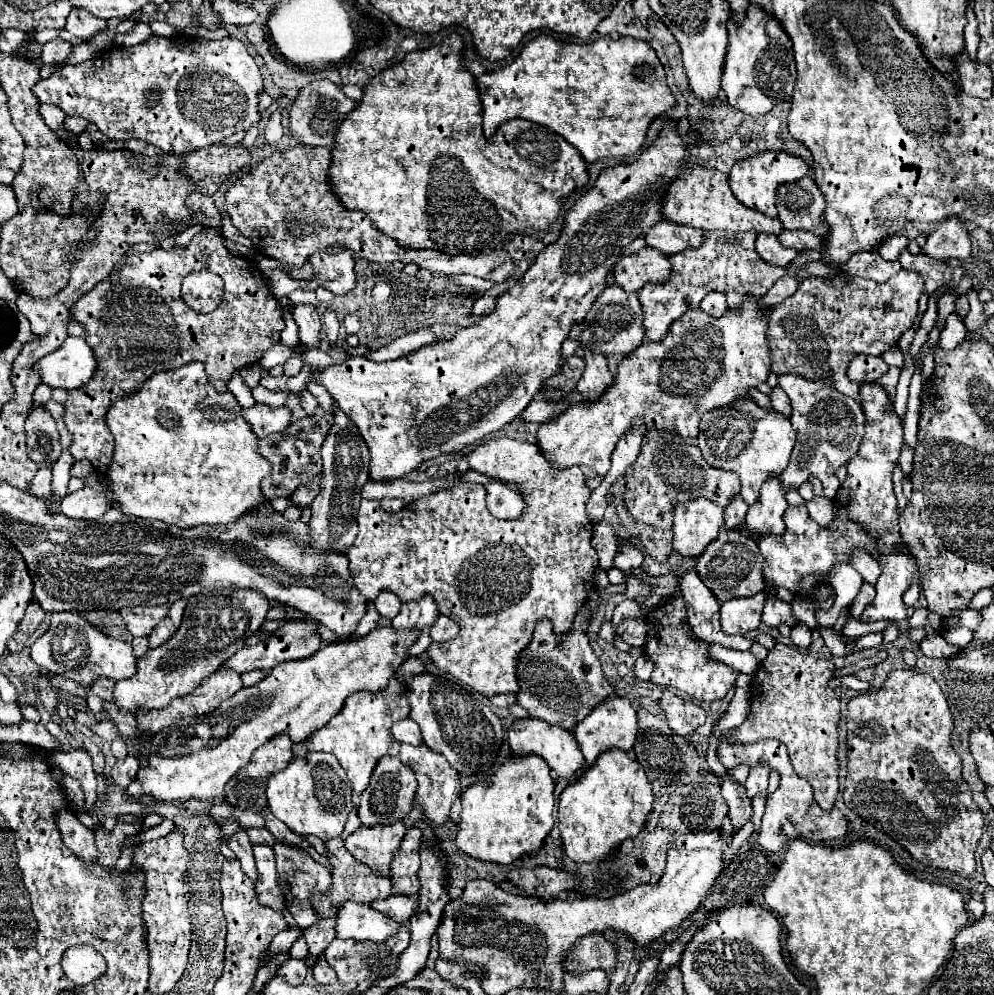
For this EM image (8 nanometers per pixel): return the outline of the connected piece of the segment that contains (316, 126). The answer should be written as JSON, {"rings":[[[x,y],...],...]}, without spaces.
{"rings":[[[314,80],[306,88],[302,88],[292,104],[290,110],[290,132],[296,136],[300,142],[308,146],[324,146],[324,148],[334,148],[334,136],[338,132],[338,126],[344,122],[344,118],[356,108],[356,102],[348,98],[340,86],[336,86],[330,80]]]}

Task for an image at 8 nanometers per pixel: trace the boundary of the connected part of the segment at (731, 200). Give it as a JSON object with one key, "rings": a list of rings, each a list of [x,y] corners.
{"rings":[[[688,168],[684,170],[668,188],[662,198],[662,218],[700,228],[700,230],[730,230],[730,232],[768,232],[778,234],[782,230],[782,224],[778,218],[766,218],[764,214],[758,214],[756,210],[750,210],[748,206],[742,206],[736,196],[730,190],[728,176],[718,170],[708,168]]]}

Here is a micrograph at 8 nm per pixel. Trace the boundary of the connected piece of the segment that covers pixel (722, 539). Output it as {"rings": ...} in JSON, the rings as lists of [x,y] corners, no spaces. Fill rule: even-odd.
{"rings":[[[722,530],[722,534],[714,542],[710,542],[710,546],[706,546],[706,550],[698,556],[696,564],[698,576],[720,602],[740,596],[750,598],[756,592],[764,590],[762,568],[764,568],[764,558],[756,542],[748,536],[740,536],[736,530]]]}

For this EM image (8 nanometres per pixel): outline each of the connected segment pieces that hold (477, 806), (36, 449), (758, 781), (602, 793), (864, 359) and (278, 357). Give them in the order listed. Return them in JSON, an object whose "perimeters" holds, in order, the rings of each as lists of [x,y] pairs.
{"perimeters":[[[[536,754],[510,756],[492,776],[492,784],[474,784],[462,794],[462,814],[456,844],[468,856],[512,864],[522,854],[534,854],[554,826],[554,780]]],[[[38,406],[26,418],[26,436],[30,458],[38,466],[52,466],[60,454],[60,440],[54,418],[44,406]]],[[[756,764],[750,768],[750,774],[748,774],[748,780],[746,780],[746,792],[748,792],[748,798],[754,798],[760,790],[766,790],[768,788],[768,776],[770,776],[770,768],[768,764]]],[[[606,750],[602,756],[598,756],[598,762],[590,766],[578,780],[568,784],[564,792],[560,794],[560,806],[558,806],[558,828],[560,838],[564,844],[566,854],[574,862],[592,862],[598,858],[606,858],[614,846],[618,846],[626,838],[634,838],[646,818],[646,804],[650,804],[652,798],[652,784],[646,778],[644,768],[638,764],[636,758],[632,758],[624,750]]],[[[858,354],[852,358],[852,366],[848,366],[848,378],[854,382],[874,382],[882,374],[886,374],[888,364],[882,362],[882,358]]],[[[278,344],[278,346],[272,346],[272,348],[262,356],[260,364],[262,364],[264,370],[272,370],[274,366],[284,364],[284,362],[288,360],[288,356],[290,356],[290,348],[284,346],[284,344]]]]}

